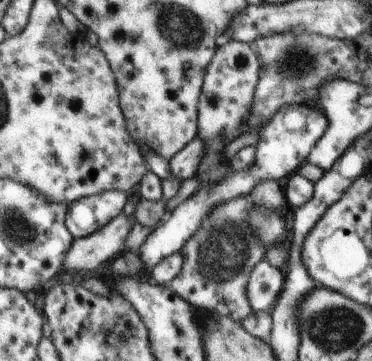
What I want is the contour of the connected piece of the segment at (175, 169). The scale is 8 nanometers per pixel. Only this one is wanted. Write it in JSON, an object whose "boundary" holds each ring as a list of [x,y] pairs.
{"boundary":[[[198,136],[194,137],[180,152],[169,160],[171,175],[180,181],[196,176],[197,170],[205,153],[205,144]]]}

